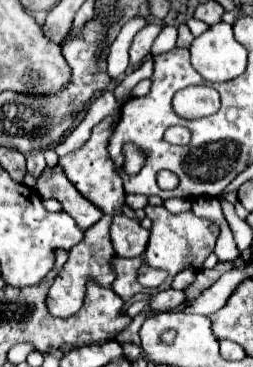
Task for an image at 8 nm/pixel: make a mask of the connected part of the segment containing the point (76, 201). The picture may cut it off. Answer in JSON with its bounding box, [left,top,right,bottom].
[36,166,102,228]

